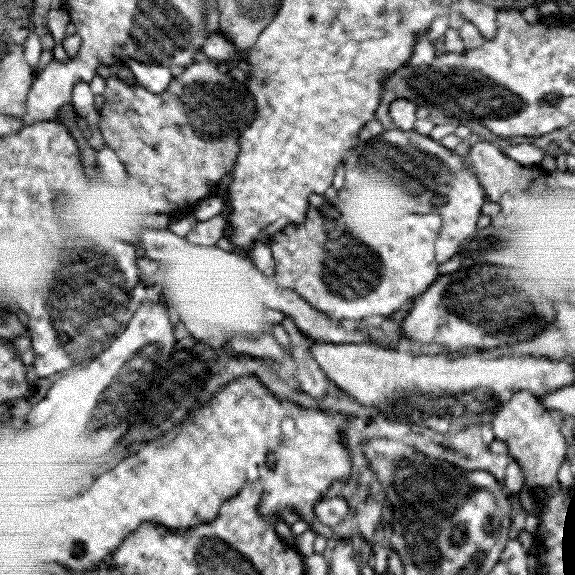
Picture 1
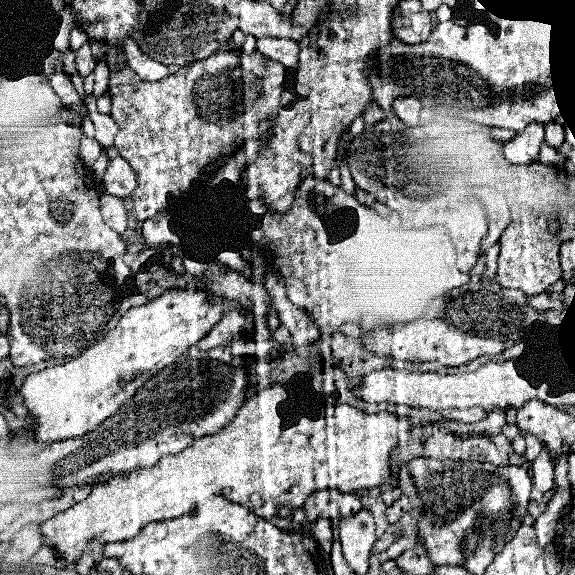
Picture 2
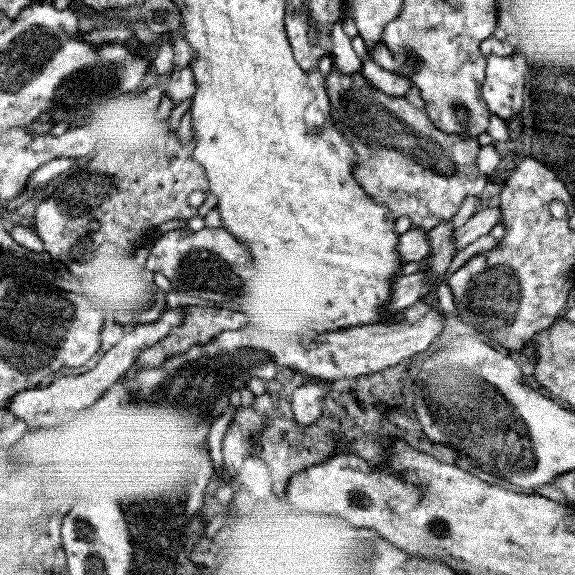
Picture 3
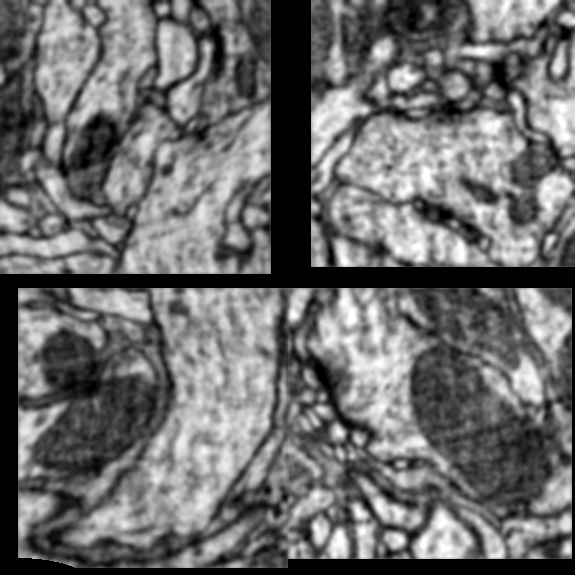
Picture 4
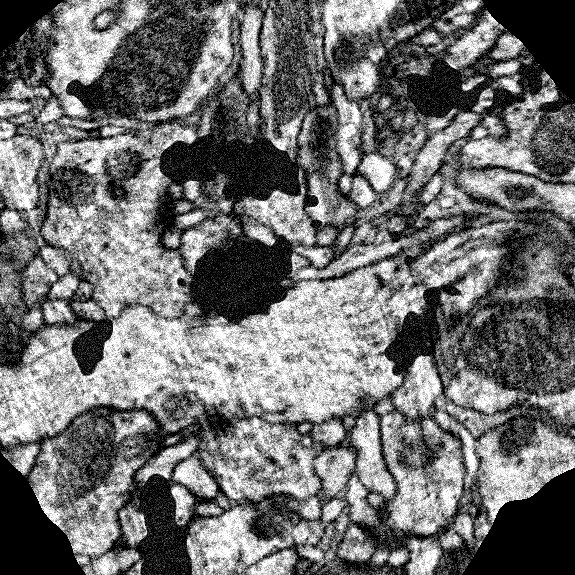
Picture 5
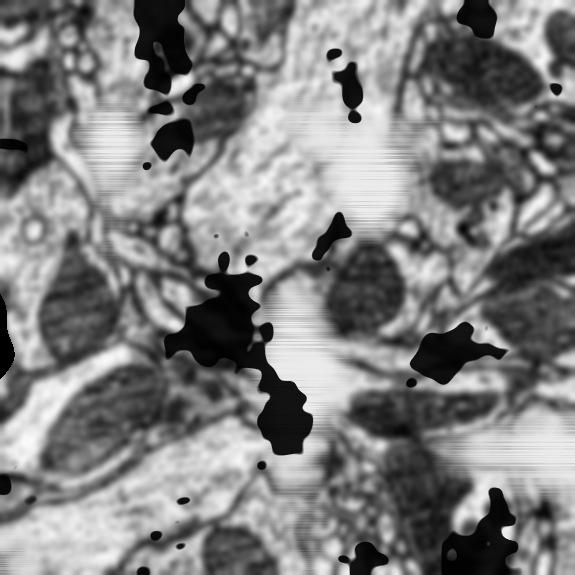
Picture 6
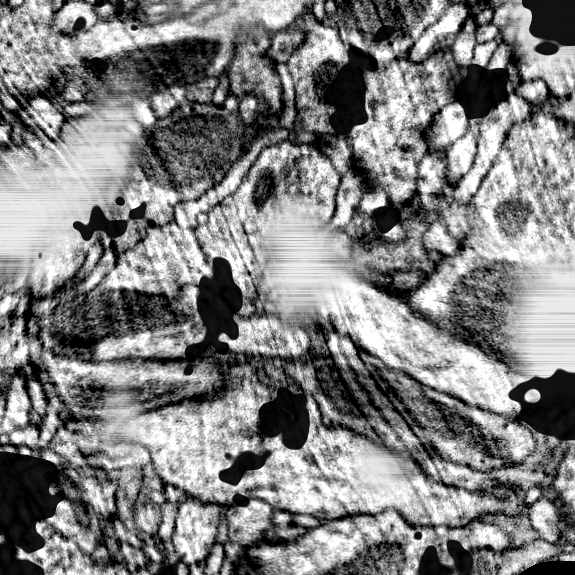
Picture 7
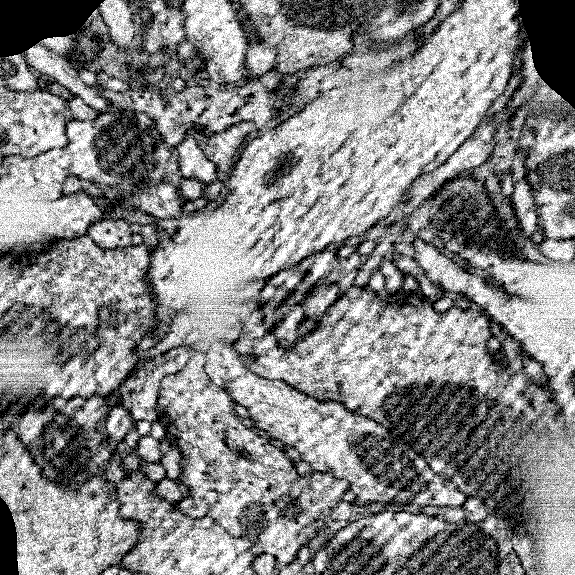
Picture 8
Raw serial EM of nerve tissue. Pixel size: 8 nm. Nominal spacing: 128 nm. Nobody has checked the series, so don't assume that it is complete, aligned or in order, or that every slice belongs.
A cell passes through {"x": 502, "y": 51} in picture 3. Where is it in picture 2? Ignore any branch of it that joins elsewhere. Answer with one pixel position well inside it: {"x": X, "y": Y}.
{"x": 85, "y": 64}

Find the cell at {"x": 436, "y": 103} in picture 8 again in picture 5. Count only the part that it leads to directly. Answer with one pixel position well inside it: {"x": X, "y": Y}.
{"x": 320, "y": 348}

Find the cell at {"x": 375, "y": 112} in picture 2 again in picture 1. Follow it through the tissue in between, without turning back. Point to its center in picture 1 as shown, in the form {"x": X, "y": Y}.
{"x": 371, "y": 130}

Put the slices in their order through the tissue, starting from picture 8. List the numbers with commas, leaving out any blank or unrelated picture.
8, 4, 5, 3, 6, 1, 2, 7

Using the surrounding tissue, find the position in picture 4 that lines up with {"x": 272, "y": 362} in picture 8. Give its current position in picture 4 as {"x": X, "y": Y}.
{"x": 370, "y": 250}

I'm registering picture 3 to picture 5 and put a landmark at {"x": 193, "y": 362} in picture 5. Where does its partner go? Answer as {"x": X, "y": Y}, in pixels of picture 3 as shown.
{"x": 290, "y": 173}

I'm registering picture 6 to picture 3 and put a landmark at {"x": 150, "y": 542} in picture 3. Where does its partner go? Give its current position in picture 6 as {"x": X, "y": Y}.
{"x": 427, "y": 513}

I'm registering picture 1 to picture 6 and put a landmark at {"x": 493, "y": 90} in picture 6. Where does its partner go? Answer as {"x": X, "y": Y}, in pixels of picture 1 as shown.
{"x": 489, "y": 112}

